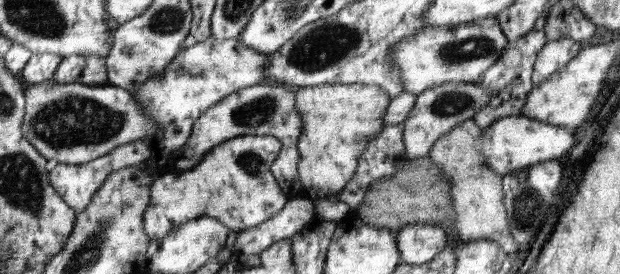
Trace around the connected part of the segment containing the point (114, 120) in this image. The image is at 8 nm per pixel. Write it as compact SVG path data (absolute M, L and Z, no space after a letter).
M50 82L31 84L24 89L26 114L21 126L23 136L47 159L55 158L65 165L83 165L101 158L118 146L153 136L159 126L153 118L145 116L145 106L137 104L131 92L115 85Z

